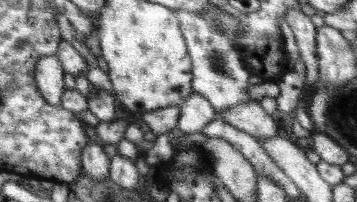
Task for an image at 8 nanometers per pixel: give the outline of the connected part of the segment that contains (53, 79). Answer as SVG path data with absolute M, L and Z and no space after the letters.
M55 55L43 56L35 66L34 78L44 101L60 107L60 97L64 94L62 63Z

